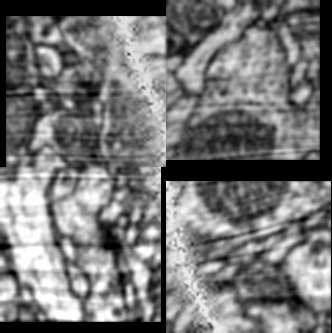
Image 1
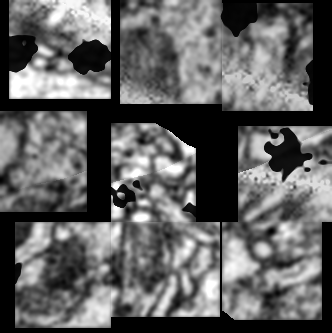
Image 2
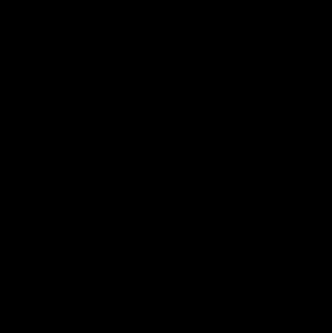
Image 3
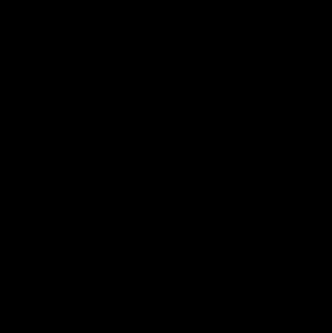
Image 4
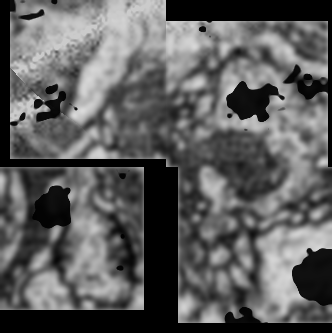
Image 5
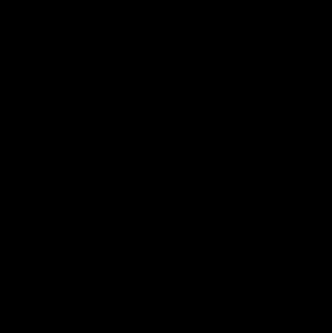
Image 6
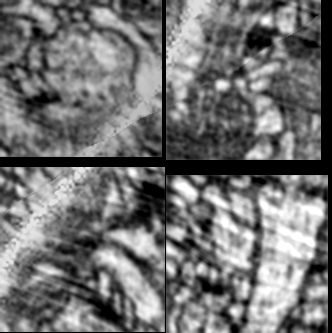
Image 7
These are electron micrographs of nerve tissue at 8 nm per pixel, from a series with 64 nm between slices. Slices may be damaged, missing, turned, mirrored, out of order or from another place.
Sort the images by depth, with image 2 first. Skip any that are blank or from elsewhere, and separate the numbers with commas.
2, 5, 1, 7

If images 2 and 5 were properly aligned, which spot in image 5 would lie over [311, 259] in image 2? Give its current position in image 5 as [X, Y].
[133, 297]

